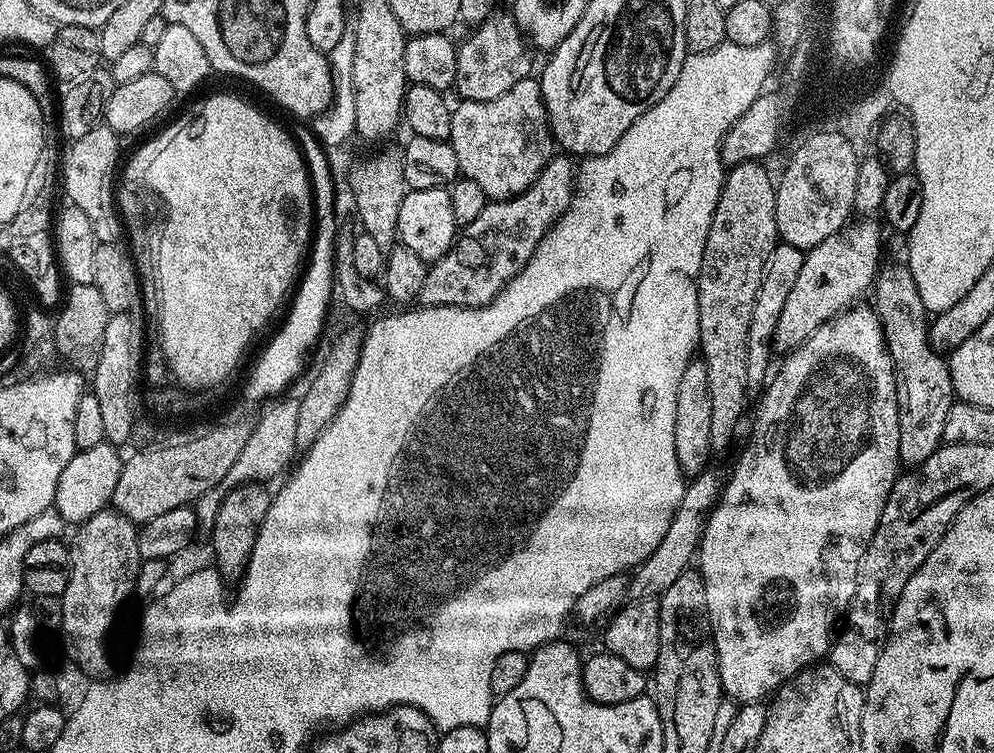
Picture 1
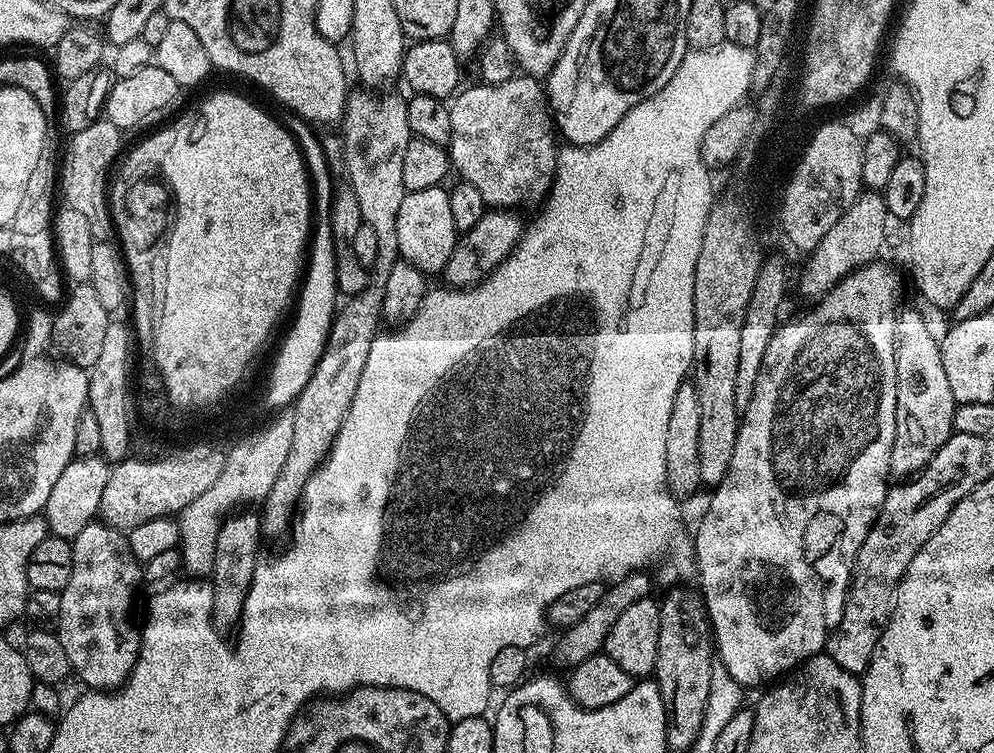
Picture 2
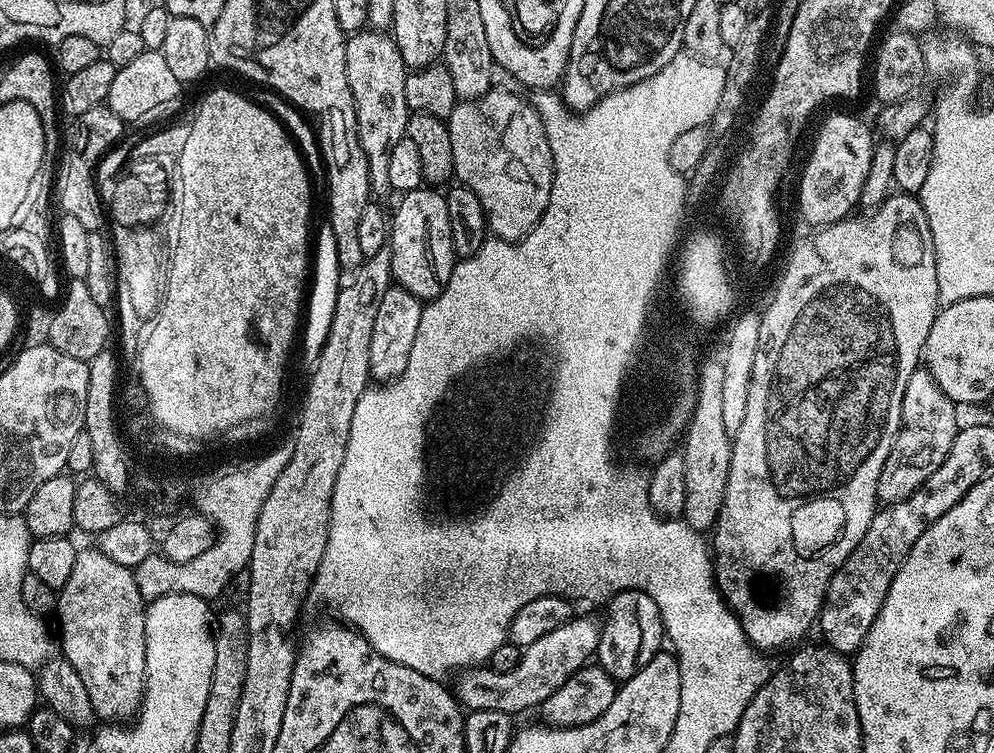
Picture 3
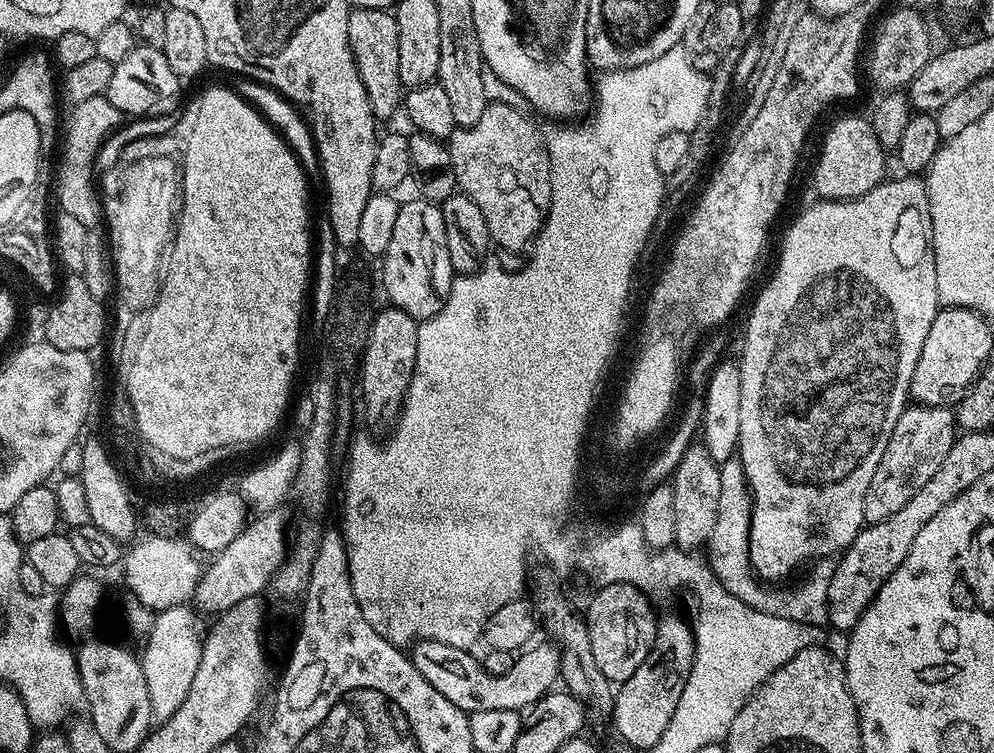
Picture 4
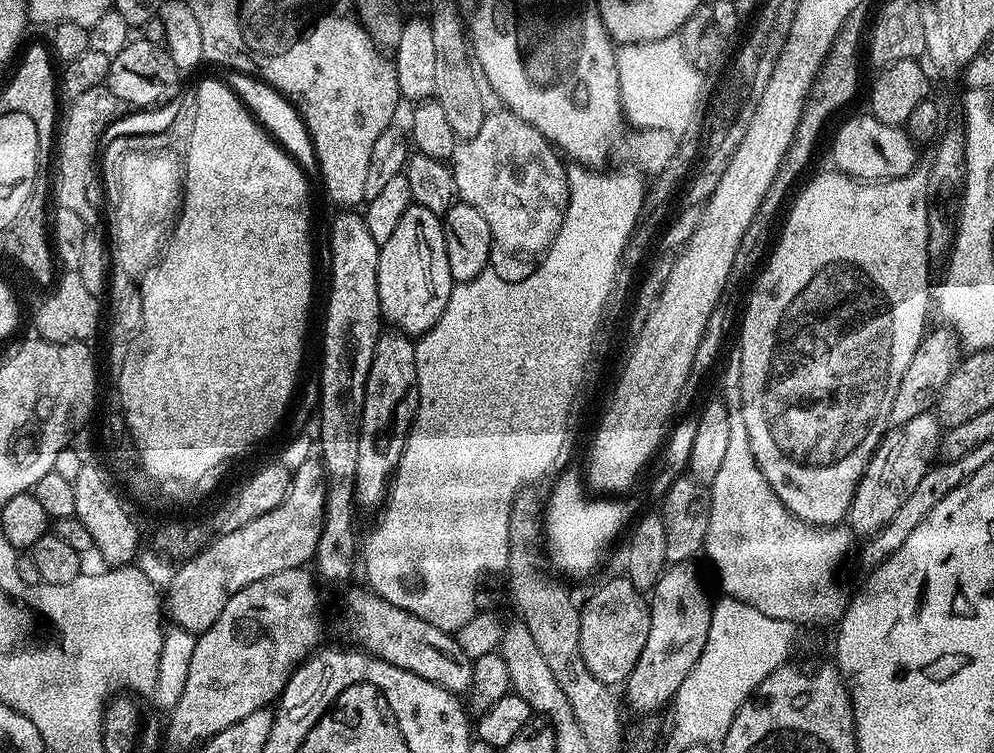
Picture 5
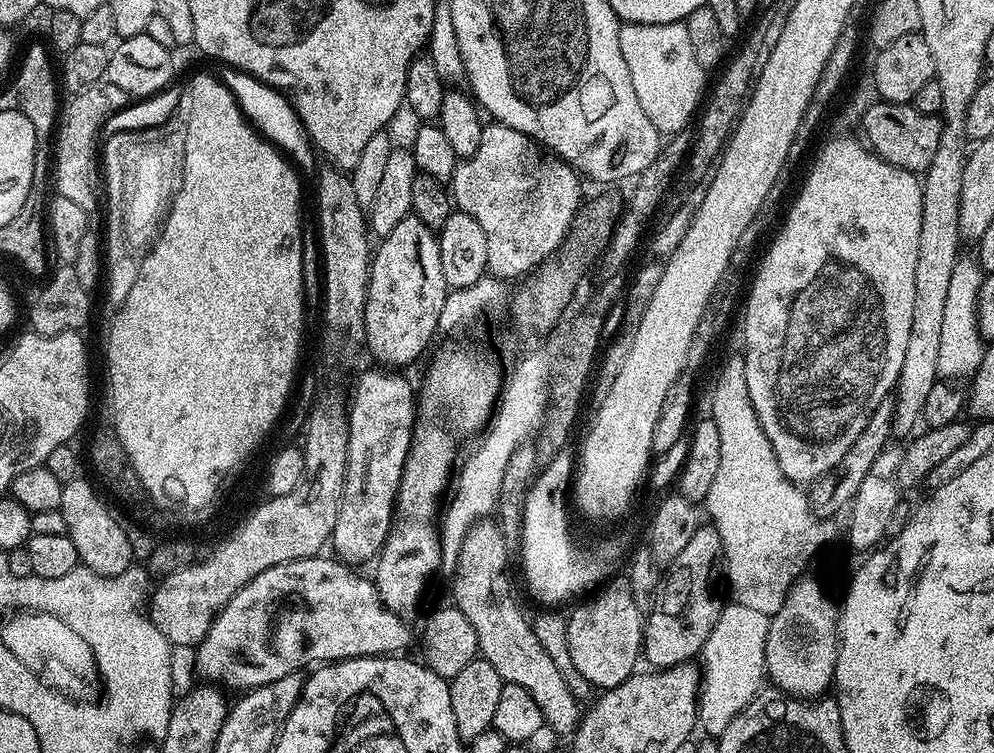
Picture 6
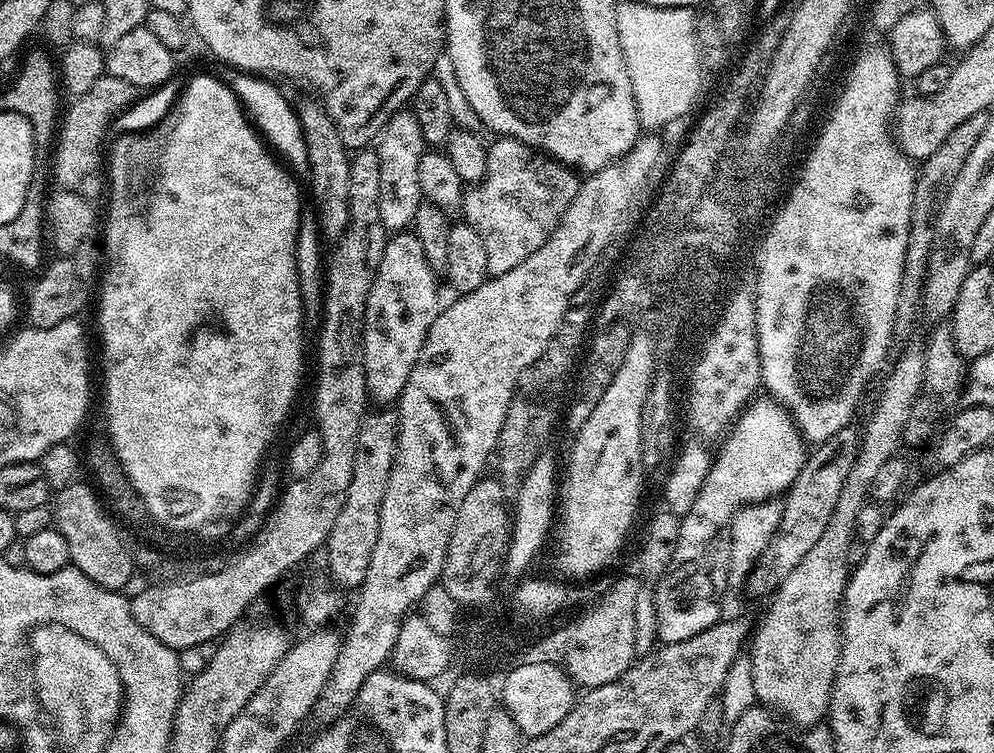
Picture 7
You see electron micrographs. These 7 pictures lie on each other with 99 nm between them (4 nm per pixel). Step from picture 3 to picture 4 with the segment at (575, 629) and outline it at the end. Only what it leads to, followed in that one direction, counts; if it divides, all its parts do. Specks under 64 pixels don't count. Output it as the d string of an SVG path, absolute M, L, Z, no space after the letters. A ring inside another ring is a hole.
M418 640L411 645L412 665L458 710L469 714L478 710L514 710L520 712L536 704L547 692L553 691L560 680L560 649L551 642L533 643L516 656L514 666L506 674L490 674L469 649L450 646L437 640Z

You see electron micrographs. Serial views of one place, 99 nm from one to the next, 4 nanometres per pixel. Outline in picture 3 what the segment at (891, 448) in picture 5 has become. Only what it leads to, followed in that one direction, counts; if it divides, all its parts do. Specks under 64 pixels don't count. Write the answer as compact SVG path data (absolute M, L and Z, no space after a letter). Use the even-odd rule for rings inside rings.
M916 366L909 371L902 398L900 429L890 454L886 454L882 474L878 474L876 499L881 505L897 504L910 498L910 494L914 494L914 490L918 490L918 486L922 486L922 482L926 482L926 478L946 462L946 454L950 454L950 446L954 446L958 431L956 412L957 404L942 394L938 382L934 382L927 368Z

